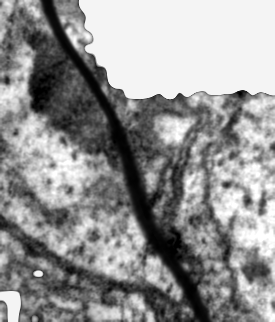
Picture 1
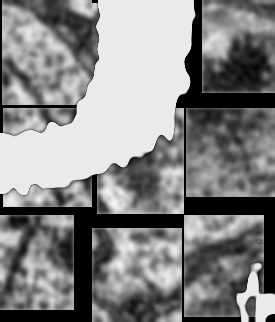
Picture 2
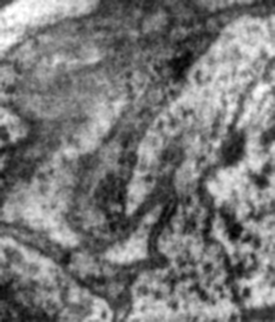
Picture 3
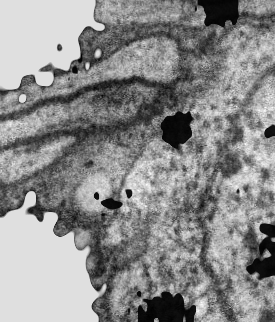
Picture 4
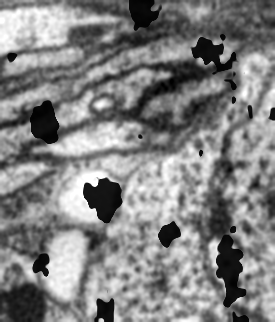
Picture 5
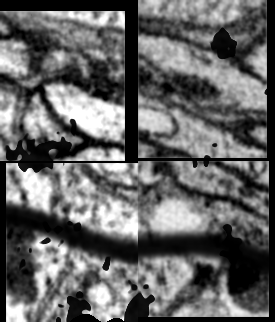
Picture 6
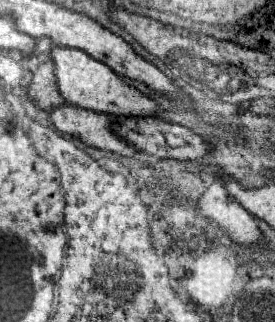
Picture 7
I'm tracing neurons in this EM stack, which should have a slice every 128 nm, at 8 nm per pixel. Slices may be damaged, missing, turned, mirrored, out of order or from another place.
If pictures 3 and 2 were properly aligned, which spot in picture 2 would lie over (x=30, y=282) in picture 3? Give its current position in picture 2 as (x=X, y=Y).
(x=232, y=276)

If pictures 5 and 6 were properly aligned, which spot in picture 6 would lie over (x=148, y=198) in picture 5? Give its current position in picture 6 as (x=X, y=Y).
(x=129, y=231)

